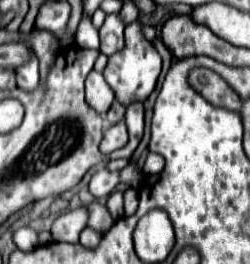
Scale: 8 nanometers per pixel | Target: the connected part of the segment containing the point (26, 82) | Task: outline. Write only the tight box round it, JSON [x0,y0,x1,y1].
[16,44,40,90]

